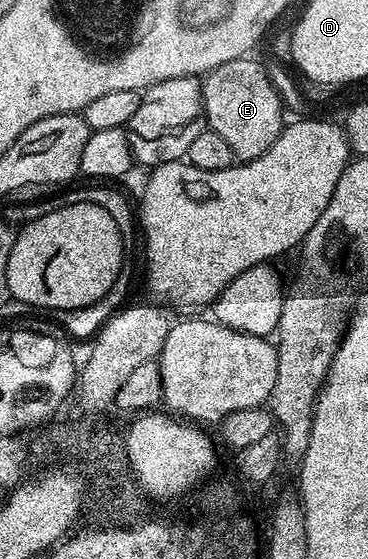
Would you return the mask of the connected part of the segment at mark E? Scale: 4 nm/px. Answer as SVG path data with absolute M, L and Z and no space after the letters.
M253 57L227 61L227 65L219 65L204 76L201 83L201 105L204 122L209 122L206 123L208 130L219 133L219 137L223 137L223 141L227 141L227 145L231 145L234 156L238 160L258 159L260 155L267 153L273 142L281 136L283 104L280 93L269 80L266 68L261 63L257 64Z

